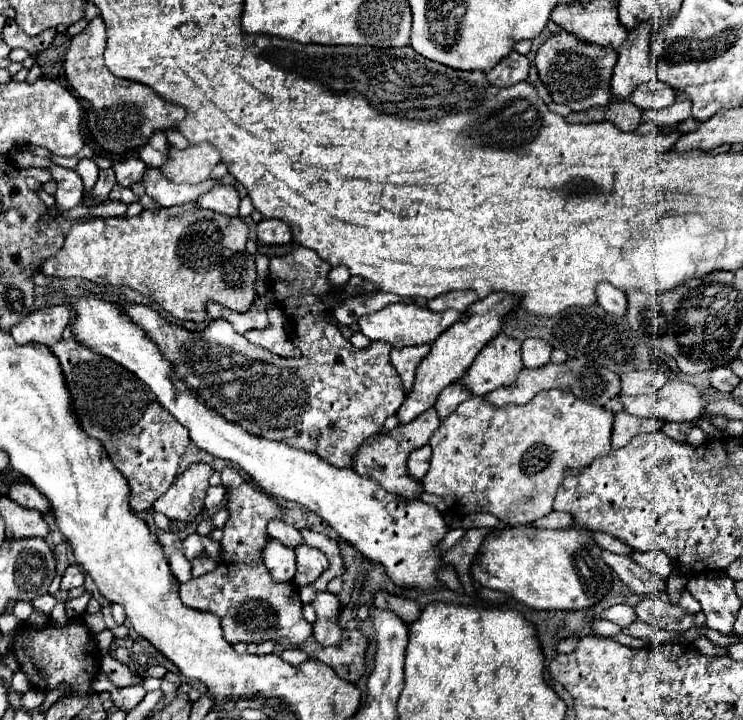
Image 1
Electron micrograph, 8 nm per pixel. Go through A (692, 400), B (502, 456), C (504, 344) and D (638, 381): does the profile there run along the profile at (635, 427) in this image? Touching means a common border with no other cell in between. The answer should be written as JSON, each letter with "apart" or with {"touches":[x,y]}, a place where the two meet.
{"A":{"touches":[642,418]},"B":{"touches":[611,432]},"C":"apart","D":"apart"}

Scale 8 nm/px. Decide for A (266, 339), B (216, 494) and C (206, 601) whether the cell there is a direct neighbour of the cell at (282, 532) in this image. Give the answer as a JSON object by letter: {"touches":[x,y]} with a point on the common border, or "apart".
{"A":"apart","B":"apart","C":{"touches":[267,526]}}

